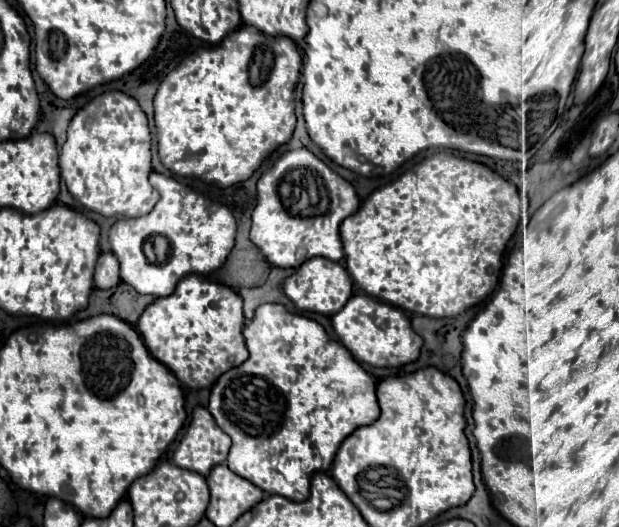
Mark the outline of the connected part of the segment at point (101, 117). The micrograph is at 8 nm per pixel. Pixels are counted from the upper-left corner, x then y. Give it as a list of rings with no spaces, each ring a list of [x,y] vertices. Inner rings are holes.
[[[104,92],[96,96],[90,104],[86,104],[70,122],[66,144],[60,154],[60,170],[62,180],[68,186],[68,192],[74,200],[78,200],[84,208],[104,216],[104,218],[138,218],[148,214],[158,202],[160,194],[150,186],[148,176],[152,172],[150,166],[150,128],[146,114],[138,106],[138,102],[124,92]]]

